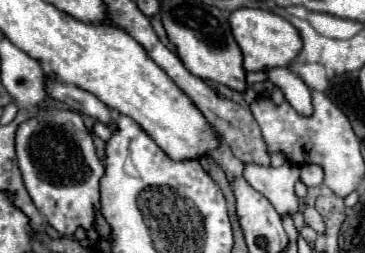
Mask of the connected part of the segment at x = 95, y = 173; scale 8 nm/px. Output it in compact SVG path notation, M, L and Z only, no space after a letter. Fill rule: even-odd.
M50 109L48 115L24 121L16 131L16 157L36 209L60 235L72 237L76 227L90 229L94 225L94 209L100 205L98 183L104 175L104 165L96 157L92 135L76 111Z

